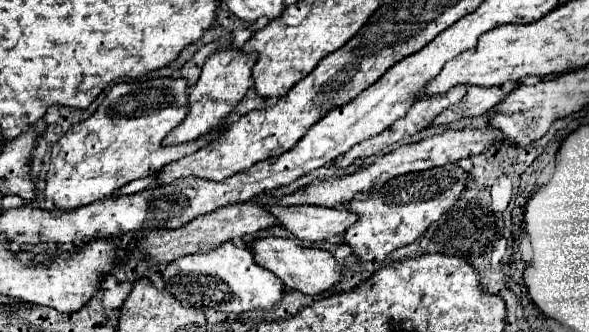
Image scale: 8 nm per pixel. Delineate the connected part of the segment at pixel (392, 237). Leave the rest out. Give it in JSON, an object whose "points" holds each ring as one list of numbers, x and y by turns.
{"points":[[458,165,434,167,418,173,406,173,390,179,382,189,364,201,350,201,344,207,358,215,358,221,346,229,344,243,360,261,384,261,398,247,414,243,434,221,438,221,460,197,468,185,468,173]]}

